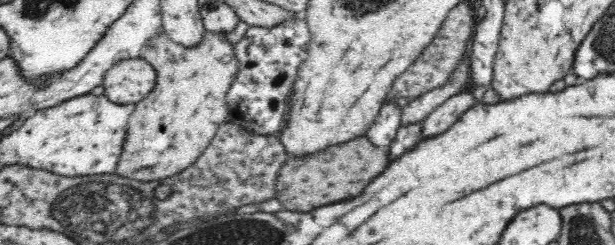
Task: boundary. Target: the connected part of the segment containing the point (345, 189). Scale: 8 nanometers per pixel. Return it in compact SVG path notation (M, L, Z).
M358 137L346 143L336 145L332 151L318 151L314 155L304 155L304 157L288 157L288 163L282 167L282 171L278 173L278 183L276 183L276 199L282 203L284 209L288 211L312 211L314 207L320 205L328 205L334 201L342 201L342 199L350 199L362 193L362 187L366 187L374 177L378 177L386 167L388 167L388 149L380 149L376 145L372 145L366 137Z

